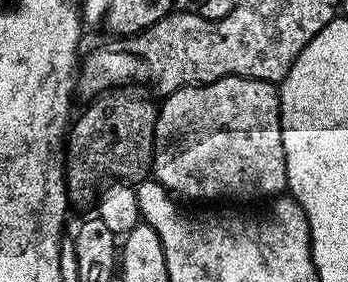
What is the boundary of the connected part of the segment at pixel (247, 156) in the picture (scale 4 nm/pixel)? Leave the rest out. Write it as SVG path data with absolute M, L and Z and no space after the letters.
M226 76L162 97L151 171L160 188L187 200L263 200L288 191L279 89L272 81Z

